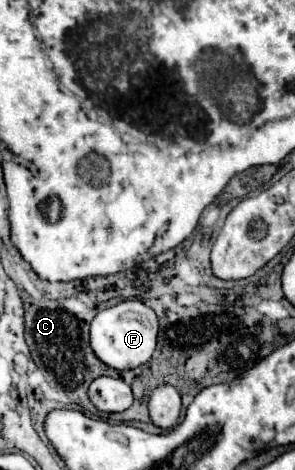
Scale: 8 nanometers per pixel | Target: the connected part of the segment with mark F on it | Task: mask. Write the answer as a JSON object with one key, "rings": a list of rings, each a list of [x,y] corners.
{"rings":[[[125,300],[125,302],[119,302],[117,306],[111,306],[99,312],[93,318],[91,348],[103,364],[123,372],[123,370],[131,370],[145,364],[153,356],[157,332],[159,332],[157,314],[139,300]]]}

